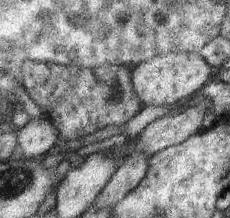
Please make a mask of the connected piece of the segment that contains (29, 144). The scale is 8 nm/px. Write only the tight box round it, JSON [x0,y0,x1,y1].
[19,117,61,159]

